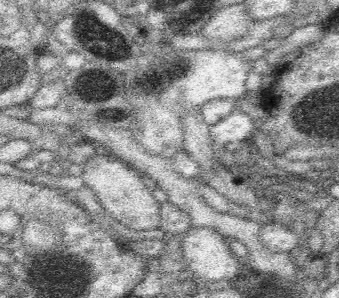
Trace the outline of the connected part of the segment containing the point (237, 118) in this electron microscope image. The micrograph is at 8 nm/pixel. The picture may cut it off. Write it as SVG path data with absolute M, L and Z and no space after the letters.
M232 110L226 118L211 126L210 133L214 144L222 145L242 140L245 145L245 139L248 139L256 128L248 114L240 110Z

